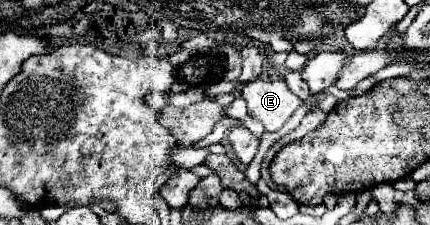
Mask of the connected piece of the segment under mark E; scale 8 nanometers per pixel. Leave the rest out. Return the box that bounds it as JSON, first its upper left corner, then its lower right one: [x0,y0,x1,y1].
[240,75,300,131]

